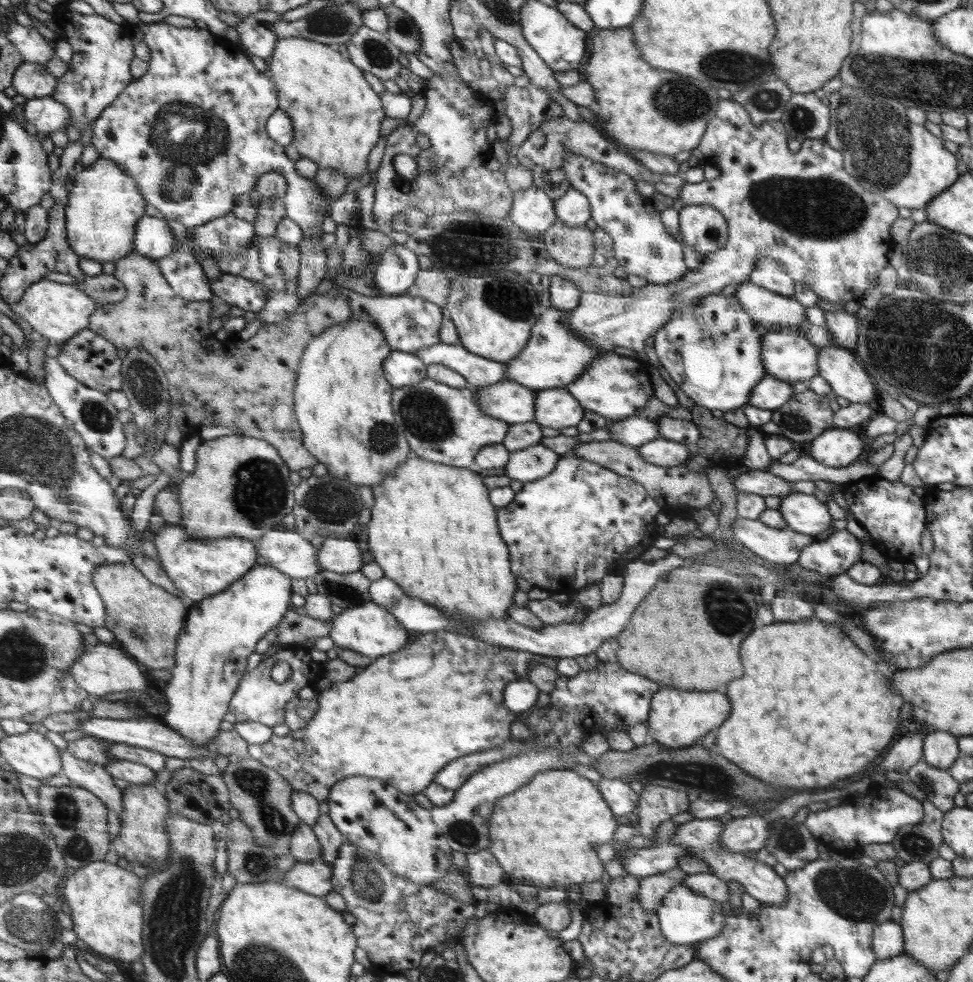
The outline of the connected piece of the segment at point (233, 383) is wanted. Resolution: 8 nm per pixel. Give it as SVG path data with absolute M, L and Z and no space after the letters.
M132 252L118 261L114 275L127 287L128 297L113 305L101 305L90 320L89 329L116 344L122 354L130 352L132 348L146 348L164 366L171 384L173 404L166 436L168 444L182 450L184 440L188 436L200 434L204 426L226 425L230 429L240 429L246 436L269 441L294 471L299 472L303 468L312 468L318 464L317 457L304 446L303 432L292 411L292 396L296 396L295 386L300 370L300 359L308 343L322 334L322 331L352 317L353 312L346 298L335 288L320 296L313 293L303 299L297 310L286 319L277 323L263 324L252 338L246 340L243 336L233 336L228 342L222 343L216 332L211 332L207 326L210 324L212 312L208 309L208 302L191 301L178 295L163 273L156 259L142 256L138 252Z

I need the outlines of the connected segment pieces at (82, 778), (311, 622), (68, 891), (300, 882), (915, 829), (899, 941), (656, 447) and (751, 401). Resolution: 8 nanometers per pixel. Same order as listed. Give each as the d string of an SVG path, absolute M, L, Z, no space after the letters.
M68 748L62 750L61 753L65 760L63 774L72 779L74 785L80 785L97 794L108 805L108 808L121 818L126 808L124 789L116 786L115 776L100 764L77 758Z
M291 609L278 628L276 643L273 646L281 646L283 649L295 645L303 646L303 643L310 643L316 638L328 637L332 628L332 622L328 620L315 620Z
M98 861L80 870L66 879L63 894L72 910L74 930L78 934L79 943L88 950L104 954L106 958L119 959L126 962L142 961L146 948L144 948L145 932L145 905L142 904L144 886L143 878L132 869L122 868L118 864Z
M318 858L310 862L296 862L290 870L284 872L282 882L324 898L328 892L333 891L332 879L333 865Z
M928 800L924 802L924 811L922 823L902 827L892 842L898 858L906 863L914 861L932 863L940 857L938 850L943 843L941 826L945 813Z
M890 920L879 924L873 932L874 955L878 961L902 955L903 942L904 935L900 923Z
M662 437L636 447L638 453L640 453L646 461L665 467L676 467L684 464L686 460L690 460L690 456L692 456L692 451L690 450L694 448L694 445L680 443Z
M767 374L754 386L746 404L773 411L780 408L782 404L786 404L792 396L794 396L792 383Z

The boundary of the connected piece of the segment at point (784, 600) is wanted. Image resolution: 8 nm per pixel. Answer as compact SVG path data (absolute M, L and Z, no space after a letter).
M792 593L774 597L770 612L776 623L799 622L814 617L814 608L810 601L803 600L802 597Z

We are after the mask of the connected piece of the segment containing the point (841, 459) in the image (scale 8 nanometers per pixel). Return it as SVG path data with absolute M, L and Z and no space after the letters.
M830 429L811 441L810 456L832 467L852 464L864 452L864 438L849 429Z

